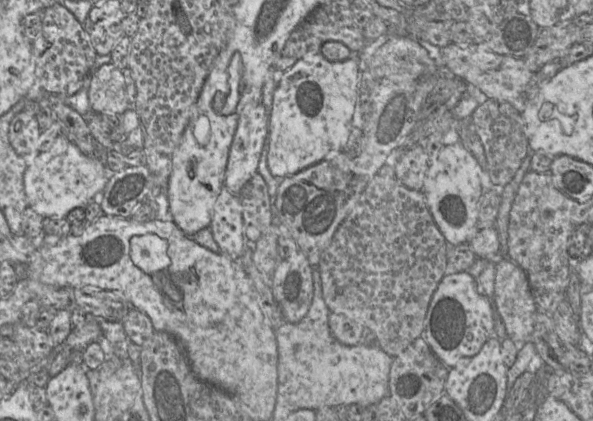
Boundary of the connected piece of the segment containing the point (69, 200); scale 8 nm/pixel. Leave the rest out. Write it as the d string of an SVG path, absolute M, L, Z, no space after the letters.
M61 133L52 147L40 152L24 172L24 189L28 205L44 218L65 218L76 207L85 208L96 194L104 190L108 170L94 156L82 152Z

